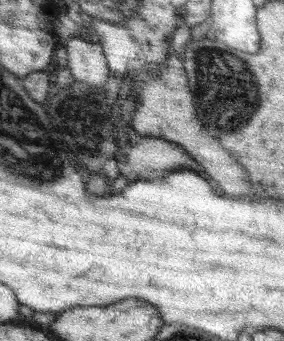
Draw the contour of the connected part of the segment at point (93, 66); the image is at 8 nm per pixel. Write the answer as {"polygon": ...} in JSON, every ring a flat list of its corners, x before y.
{"polygon":[[77,33,67,41,65,49,67,68,75,80,104,86,110,71,100,44,92,43,84,35]]}

